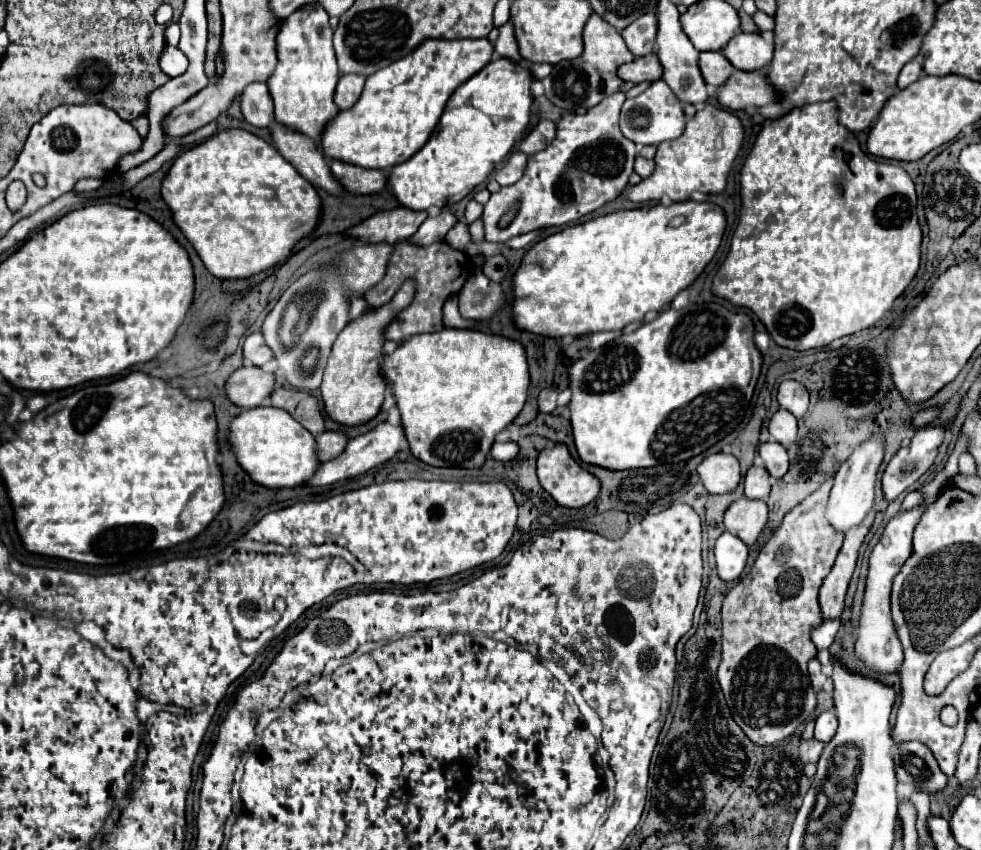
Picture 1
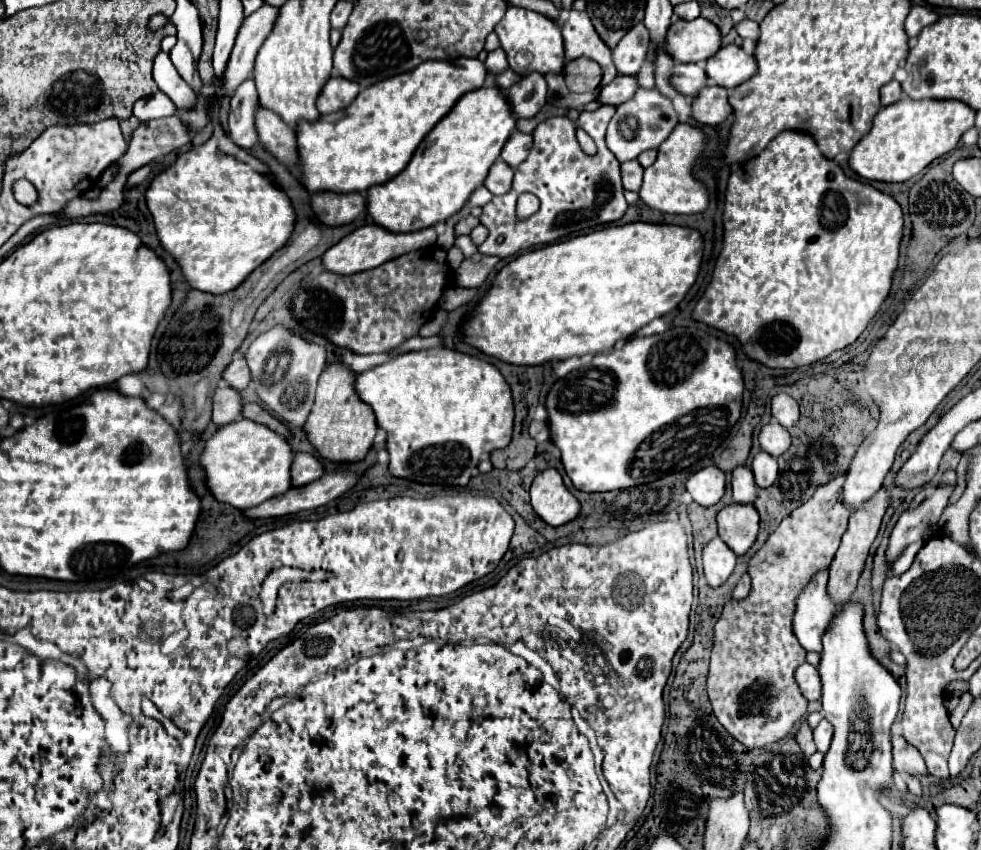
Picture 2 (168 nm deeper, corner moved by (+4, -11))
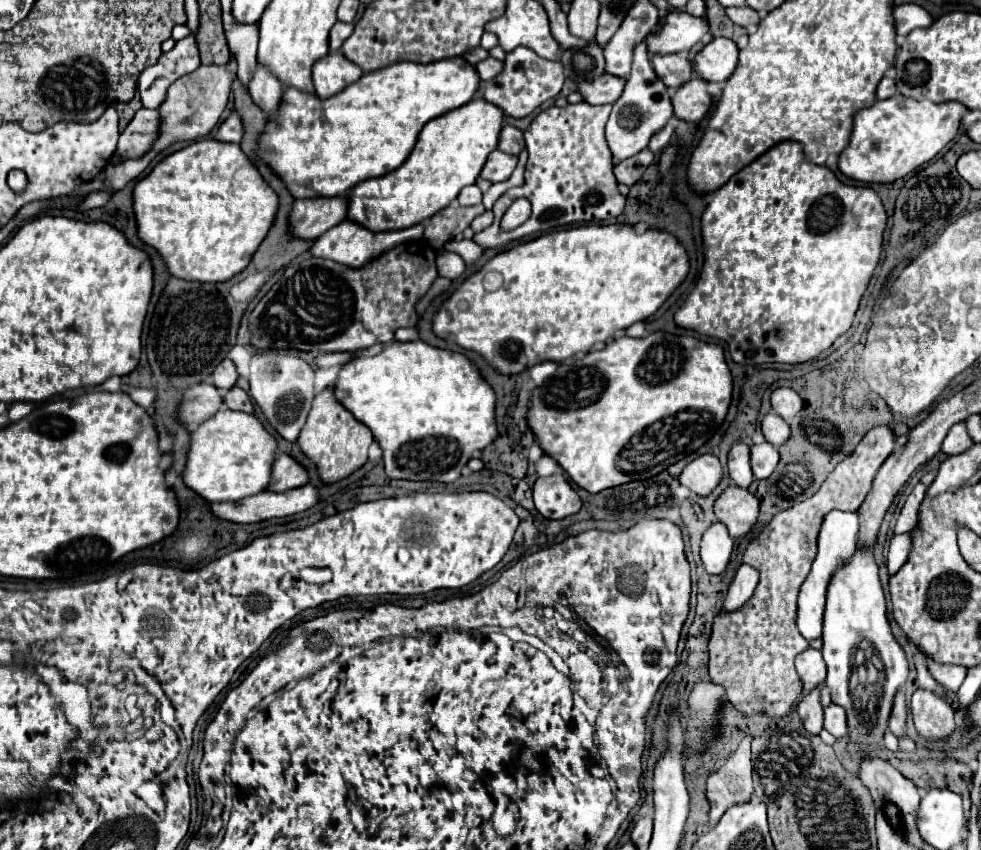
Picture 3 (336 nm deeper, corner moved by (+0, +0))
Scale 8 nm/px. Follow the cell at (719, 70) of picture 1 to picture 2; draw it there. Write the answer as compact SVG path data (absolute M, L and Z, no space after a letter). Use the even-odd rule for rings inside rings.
M677 64L671 80L683 96L697 96L697 92L707 86L707 74L701 64Z

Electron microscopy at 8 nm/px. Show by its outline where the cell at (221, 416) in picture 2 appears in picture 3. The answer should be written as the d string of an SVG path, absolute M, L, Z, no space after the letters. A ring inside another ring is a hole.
M209 383L191 385L185 389L185 393L181 397L177 419L185 427L199 425L201 421L215 415L221 407L223 407L223 395L217 387L213 387Z

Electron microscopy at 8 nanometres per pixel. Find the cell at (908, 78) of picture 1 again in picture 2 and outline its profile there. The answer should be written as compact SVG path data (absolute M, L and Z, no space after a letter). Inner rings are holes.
M891 80L889 84L885 84L881 88L881 104L883 106L889 106L889 104L895 104L897 100L903 98L903 90L901 90L901 84L897 80Z

